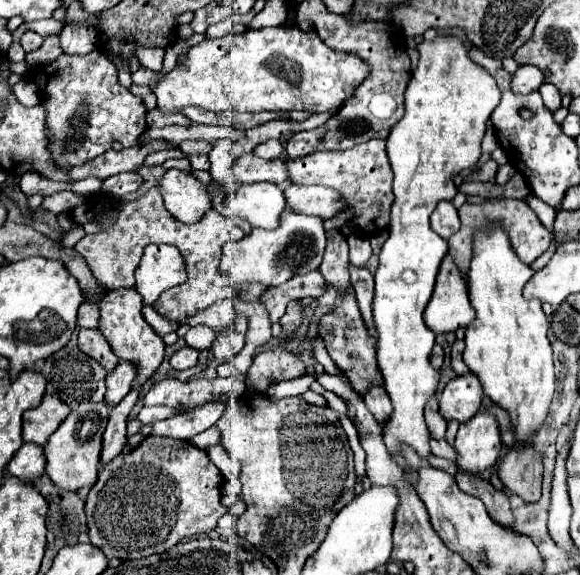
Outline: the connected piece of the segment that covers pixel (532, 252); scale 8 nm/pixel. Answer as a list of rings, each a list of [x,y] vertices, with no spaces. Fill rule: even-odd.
[[[499,199],[499,201],[487,201],[487,203],[481,203],[481,205],[471,205],[471,203],[465,203],[461,209],[459,209],[459,217],[461,217],[461,229],[459,233],[455,233],[451,239],[449,239],[449,251],[455,255],[455,261],[457,261],[457,267],[461,269],[463,277],[467,275],[467,267],[469,267],[469,255],[471,255],[471,235],[473,235],[473,229],[477,225],[485,225],[485,219],[493,219],[493,221],[499,221],[501,225],[505,225],[509,237],[511,237],[511,245],[515,249],[515,253],[521,257],[521,261],[525,263],[533,263],[551,243],[551,235],[549,231],[541,225],[541,221],[537,219],[537,215],[531,211],[531,207],[525,203],[525,201],[519,201],[519,199]]]

